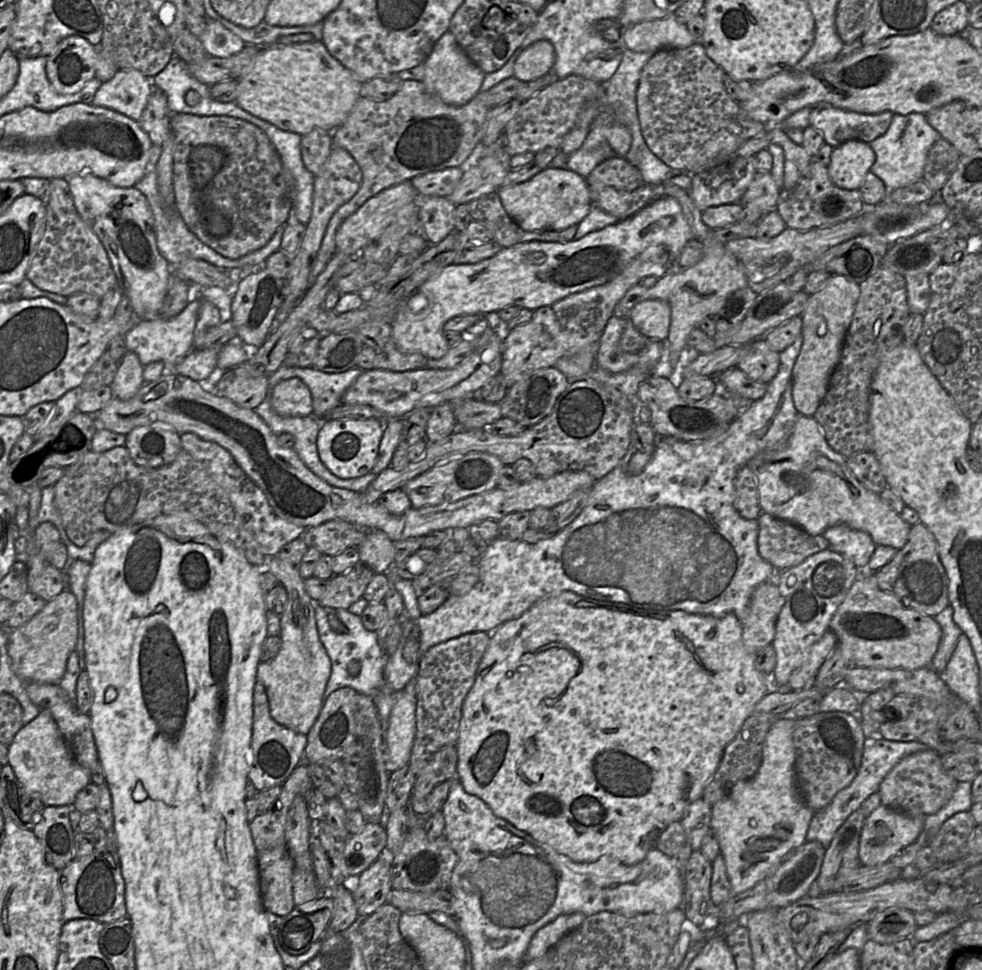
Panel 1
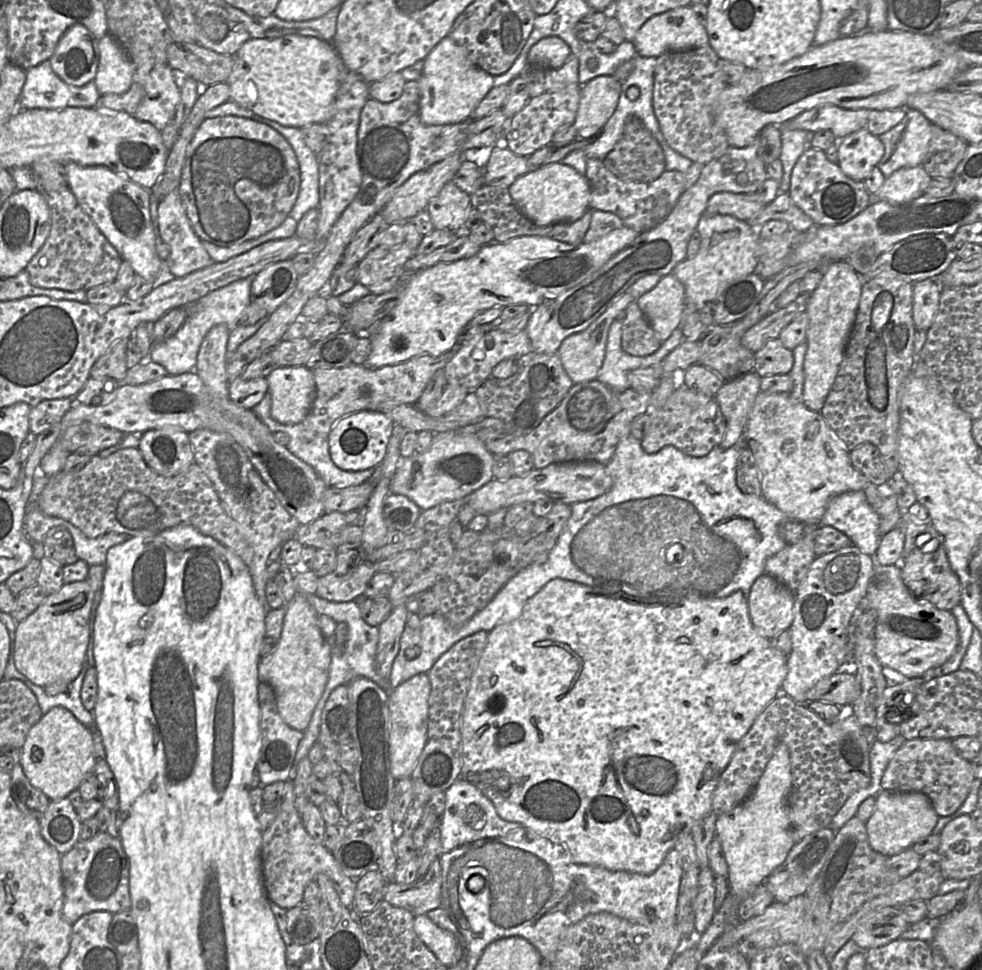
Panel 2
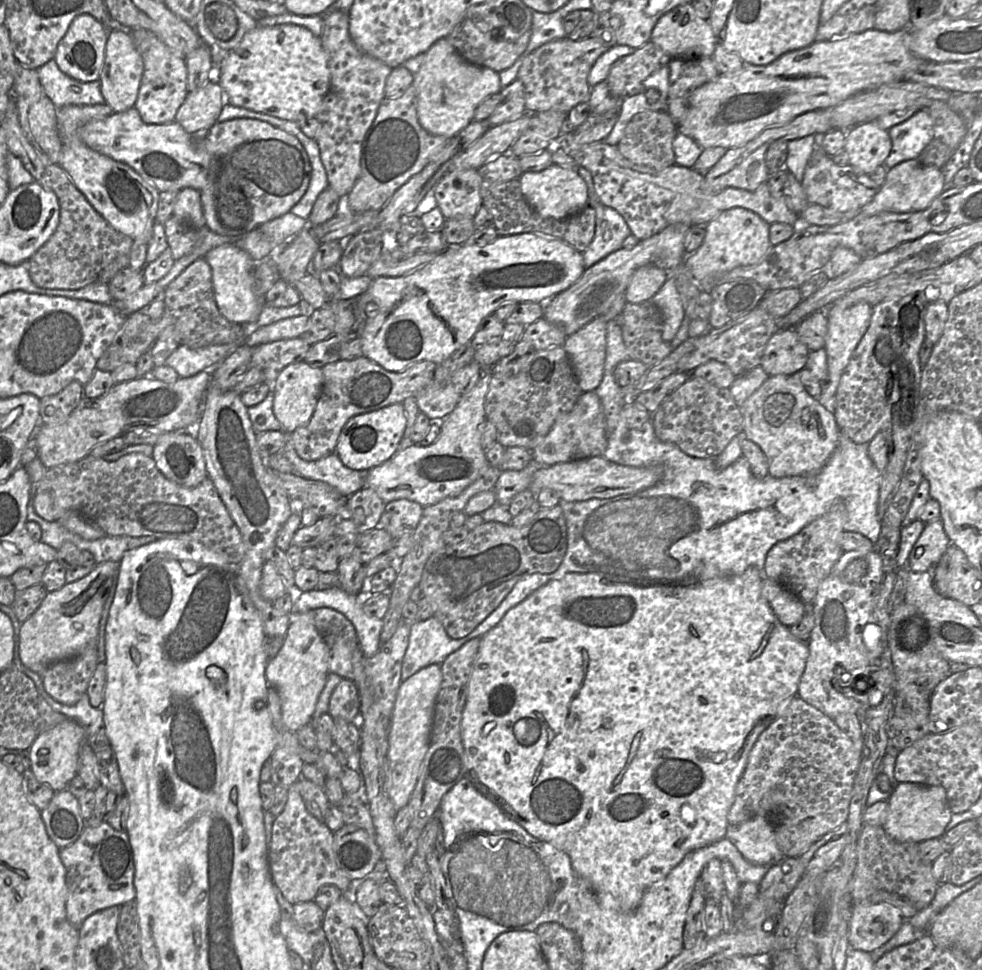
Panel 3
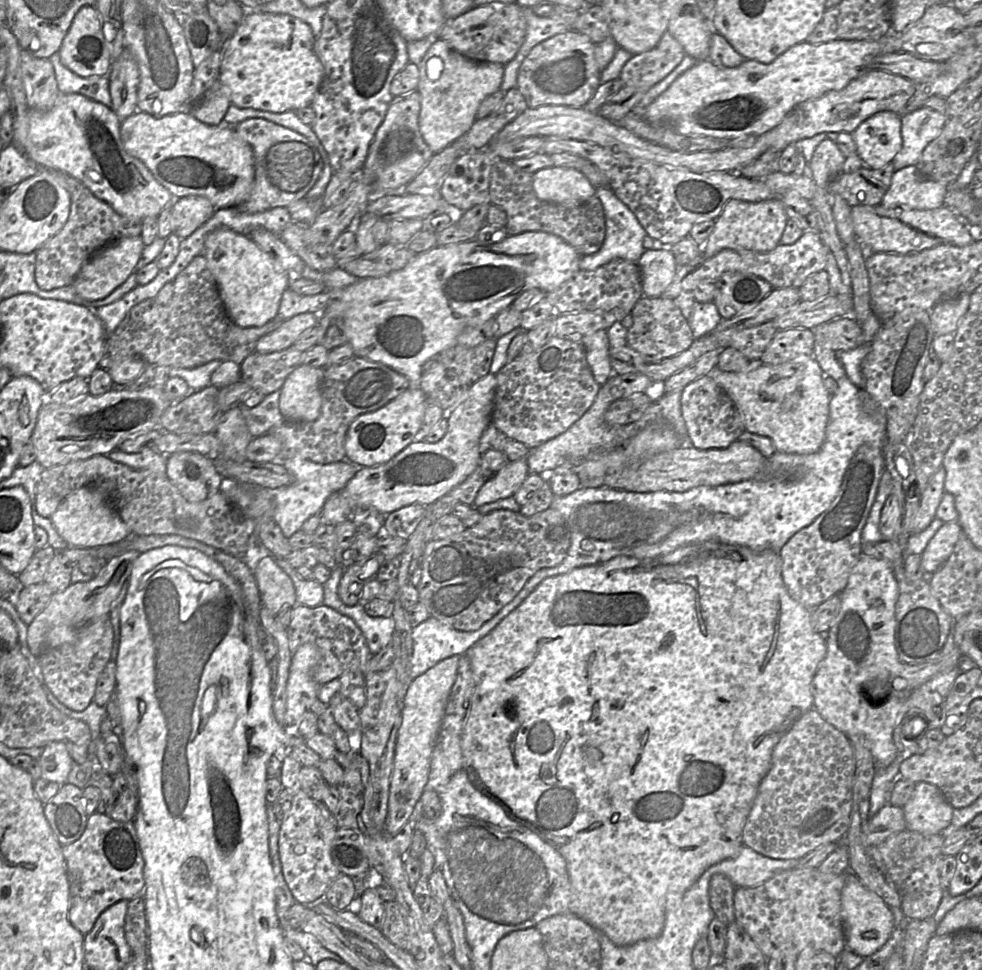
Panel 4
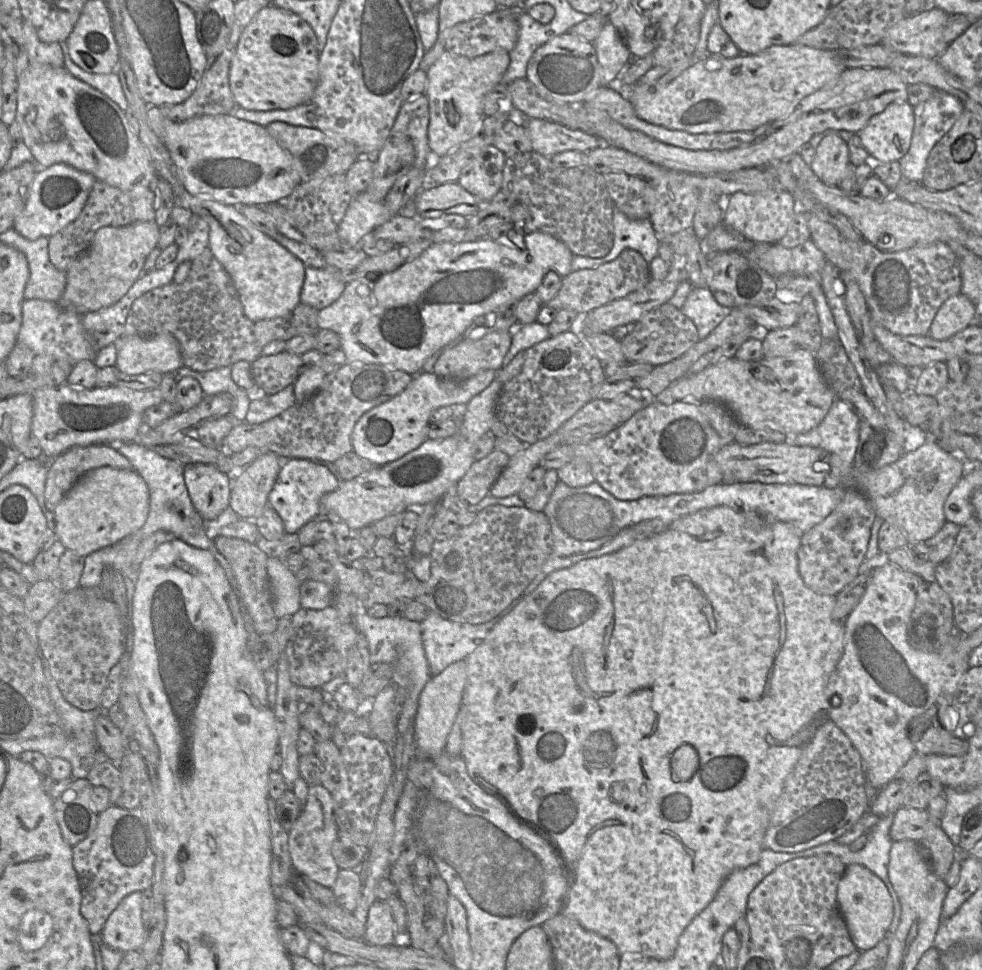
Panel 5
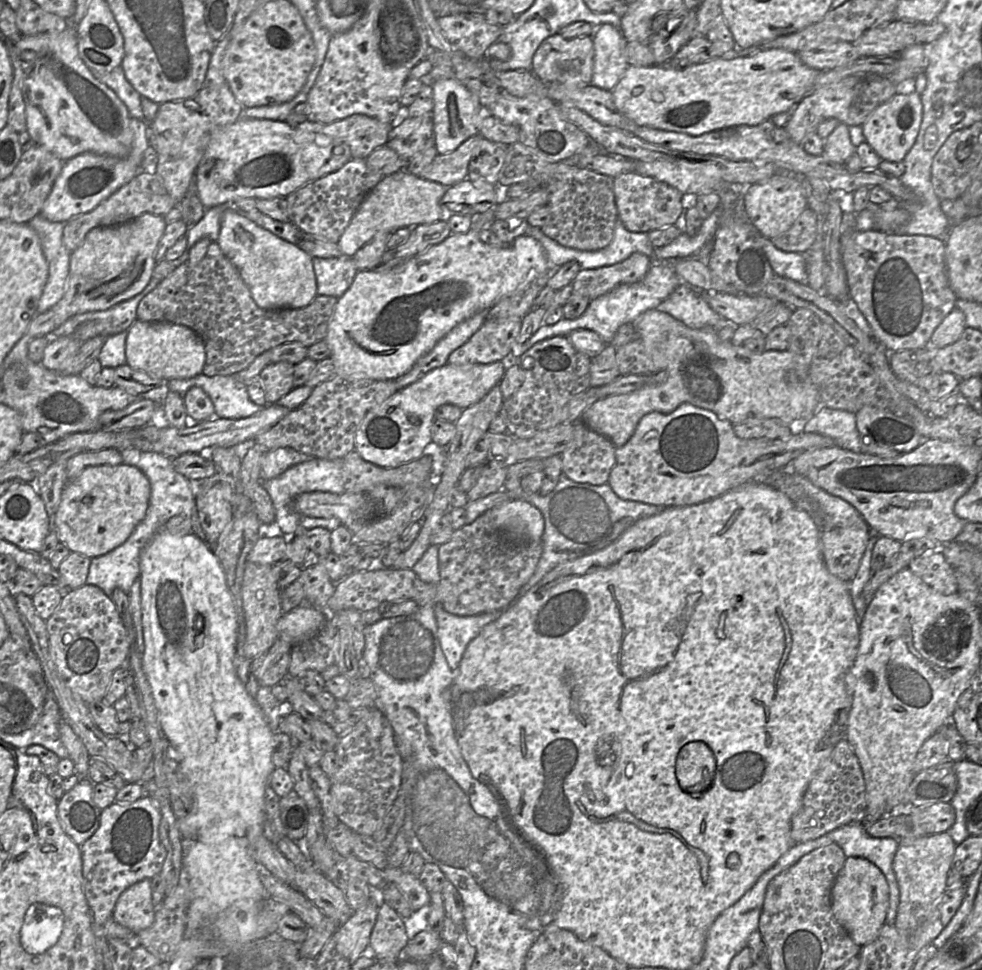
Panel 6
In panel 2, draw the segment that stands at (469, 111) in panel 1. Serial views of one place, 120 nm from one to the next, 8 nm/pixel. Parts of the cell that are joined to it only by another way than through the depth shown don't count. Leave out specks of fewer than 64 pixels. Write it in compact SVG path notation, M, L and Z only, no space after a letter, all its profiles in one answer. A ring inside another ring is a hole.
M406 81L402 95L392 102L382 103L372 98L366 102L360 114L357 132L361 187L331 228L324 244L319 247L313 266L298 278L293 293L269 315L267 322L253 336L229 355L226 365L229 380L240 376L253 360L278 344L290 325L301 319L302 309L308 300L325 290L355 234L383 209L399 186L413 174L427 169L455 152L462 152L462 142L473 119L456 124L426 125L419 116L419 103L418 81Z

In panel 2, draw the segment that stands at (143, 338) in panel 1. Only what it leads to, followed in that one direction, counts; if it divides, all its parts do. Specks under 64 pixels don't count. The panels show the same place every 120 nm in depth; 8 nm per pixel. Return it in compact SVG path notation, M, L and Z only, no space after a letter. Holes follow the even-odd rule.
M250 276L232 282L185 306L186 319L182 326L170 338L153 342L148 359L162 365L170 375L194 371L200 345L208 331L218 324L225 324L230 331L238 326L241 315L252 302L250 295L252 279L253 276Z

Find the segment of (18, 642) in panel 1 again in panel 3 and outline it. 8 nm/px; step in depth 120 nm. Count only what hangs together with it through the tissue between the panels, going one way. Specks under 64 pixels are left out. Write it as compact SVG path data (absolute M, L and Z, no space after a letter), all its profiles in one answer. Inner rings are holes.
M107 561L98 564L89 575L48 592L37 611L21 623L21 662L42 675L51 664L81 655L93 647L97 643L104 604L110 591L115 593L118 574L119 562Z

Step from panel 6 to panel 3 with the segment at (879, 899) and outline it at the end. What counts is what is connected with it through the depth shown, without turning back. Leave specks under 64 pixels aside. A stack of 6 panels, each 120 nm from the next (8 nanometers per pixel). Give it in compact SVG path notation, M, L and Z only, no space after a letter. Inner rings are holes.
M855 904L847 930L849 947L872 953L898 932L903 921L899 911L889 904Z

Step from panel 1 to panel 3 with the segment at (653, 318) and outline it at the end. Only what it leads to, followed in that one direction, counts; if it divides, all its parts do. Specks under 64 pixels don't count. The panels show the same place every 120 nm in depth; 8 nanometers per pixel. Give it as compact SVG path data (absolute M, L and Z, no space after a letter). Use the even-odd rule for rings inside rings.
M671 275L650 301L656 305L662 313L662 339L666 342L671 342L684 319L682 299Z

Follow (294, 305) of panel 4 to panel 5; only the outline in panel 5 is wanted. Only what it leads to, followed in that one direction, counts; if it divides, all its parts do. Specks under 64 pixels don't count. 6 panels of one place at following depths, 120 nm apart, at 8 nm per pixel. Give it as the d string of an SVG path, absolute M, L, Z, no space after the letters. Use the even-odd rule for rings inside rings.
M329 265L321 269L306 267L300 304L321 310L335 302L348 284L339 279L337 271Z

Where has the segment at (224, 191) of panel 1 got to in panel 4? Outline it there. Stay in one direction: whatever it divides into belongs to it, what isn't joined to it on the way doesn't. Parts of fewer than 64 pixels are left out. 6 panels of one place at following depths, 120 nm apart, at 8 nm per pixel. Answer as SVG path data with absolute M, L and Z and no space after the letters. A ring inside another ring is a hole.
M263 118L246 119L235 125L234 129L240 138L251 146L255 169L251 192L248 198L238 206L241 210L255 214L275 207L288 207L293 202L306 197L319 179L324 167L322 156L314 143L289 128Z

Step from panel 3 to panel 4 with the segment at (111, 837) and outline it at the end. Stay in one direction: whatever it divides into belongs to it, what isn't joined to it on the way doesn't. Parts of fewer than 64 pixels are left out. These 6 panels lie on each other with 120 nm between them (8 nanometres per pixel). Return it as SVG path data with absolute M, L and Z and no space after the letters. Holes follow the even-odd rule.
M94 812L86 829L75 842L62 847L69 880L70 923L84 936L100 914L121 900L131 900L145 889L145 861L141 853L134 821L119 822Z

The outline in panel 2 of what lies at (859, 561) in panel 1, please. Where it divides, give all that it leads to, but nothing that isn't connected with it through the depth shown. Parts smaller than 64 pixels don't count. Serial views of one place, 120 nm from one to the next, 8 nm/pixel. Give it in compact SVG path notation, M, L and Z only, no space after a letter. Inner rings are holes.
M849 491L832 498L819 525L830 526L841 531L850 538L853 546L870 556L874 556L881 538L879 515L862 491Z

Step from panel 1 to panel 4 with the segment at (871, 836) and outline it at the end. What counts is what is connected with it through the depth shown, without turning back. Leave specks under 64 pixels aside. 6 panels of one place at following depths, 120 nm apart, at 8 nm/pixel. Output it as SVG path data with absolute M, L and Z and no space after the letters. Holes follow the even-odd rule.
M916 784L909 801L903 806L906 830L926 834L941 833L953 817L953 807L943 792L933 784Z

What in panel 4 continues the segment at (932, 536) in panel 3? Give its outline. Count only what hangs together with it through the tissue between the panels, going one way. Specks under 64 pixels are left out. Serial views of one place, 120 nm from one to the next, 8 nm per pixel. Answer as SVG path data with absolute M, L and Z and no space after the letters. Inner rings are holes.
M945 522L921 554L921 567L925 575L937 571L949 558L960 538L962 528L958 522Z

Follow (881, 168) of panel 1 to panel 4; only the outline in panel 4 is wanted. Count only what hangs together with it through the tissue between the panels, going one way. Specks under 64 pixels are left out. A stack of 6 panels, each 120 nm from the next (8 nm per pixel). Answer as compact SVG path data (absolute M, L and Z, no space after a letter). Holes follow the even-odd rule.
M927 107L901 116L902 148L892 160L895 171L917 165L925 147L942 131L945 114Z

